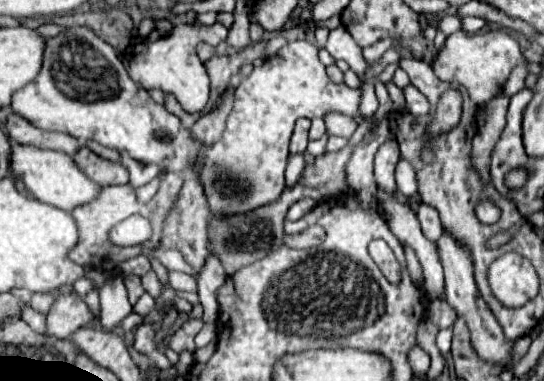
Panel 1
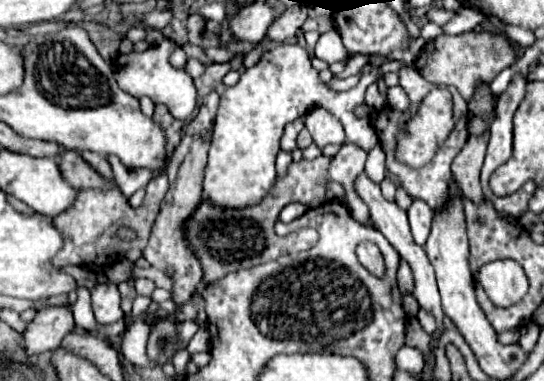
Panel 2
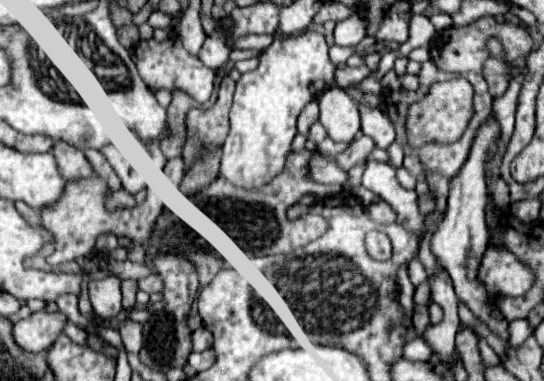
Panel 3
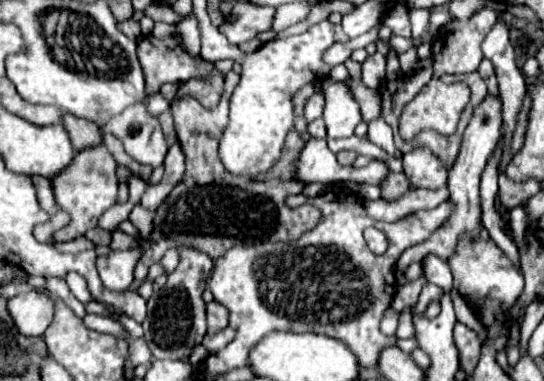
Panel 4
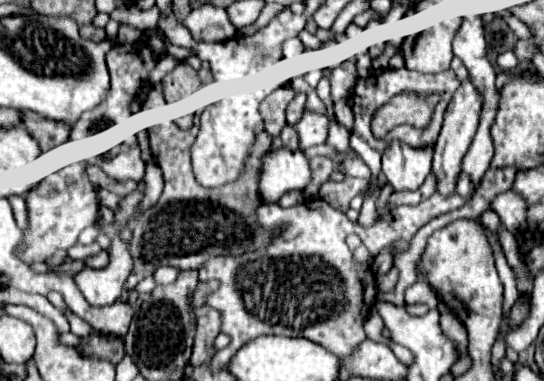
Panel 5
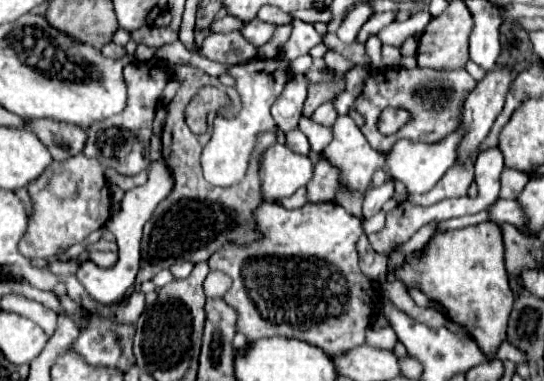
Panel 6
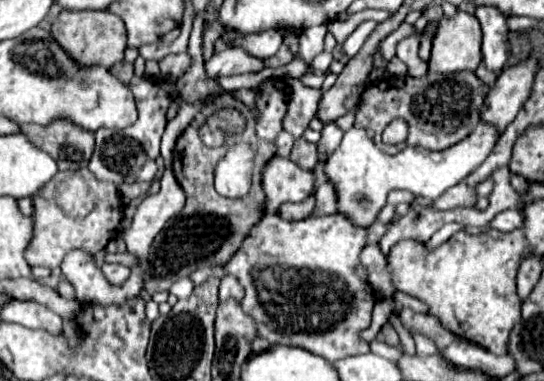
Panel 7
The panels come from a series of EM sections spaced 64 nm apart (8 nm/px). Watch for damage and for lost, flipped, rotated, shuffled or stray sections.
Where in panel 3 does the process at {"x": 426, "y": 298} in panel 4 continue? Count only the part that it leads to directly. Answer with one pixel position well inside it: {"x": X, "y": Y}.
{"x": 422, "y": 322}

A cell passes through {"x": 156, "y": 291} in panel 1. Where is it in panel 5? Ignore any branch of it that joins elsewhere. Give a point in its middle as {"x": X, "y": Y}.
{"x": 163, "y": 275}

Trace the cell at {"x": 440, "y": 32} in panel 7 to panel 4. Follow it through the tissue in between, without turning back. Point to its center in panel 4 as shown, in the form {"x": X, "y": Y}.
{"x": 457, "y": 50}

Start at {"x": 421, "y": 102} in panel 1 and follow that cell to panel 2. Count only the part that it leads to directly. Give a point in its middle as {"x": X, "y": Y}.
{"x": 399, "y": 100}

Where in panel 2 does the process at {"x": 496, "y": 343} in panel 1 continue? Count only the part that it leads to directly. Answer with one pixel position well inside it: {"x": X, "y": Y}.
{"x": 447, "y": 250}

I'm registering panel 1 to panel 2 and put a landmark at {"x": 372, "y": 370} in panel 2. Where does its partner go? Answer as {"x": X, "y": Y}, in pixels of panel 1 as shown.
{"x": 379, "y": 366}

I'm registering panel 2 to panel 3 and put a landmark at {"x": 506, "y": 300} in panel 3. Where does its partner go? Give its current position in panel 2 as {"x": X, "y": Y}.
{"x": 491, "y": 309}

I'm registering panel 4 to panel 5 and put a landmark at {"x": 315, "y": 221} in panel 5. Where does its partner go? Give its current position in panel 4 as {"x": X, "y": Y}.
{"x": 333, "y": 213}

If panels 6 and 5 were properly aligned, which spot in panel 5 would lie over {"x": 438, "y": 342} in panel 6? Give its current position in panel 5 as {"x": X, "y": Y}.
{"x": 428, "y": 334}

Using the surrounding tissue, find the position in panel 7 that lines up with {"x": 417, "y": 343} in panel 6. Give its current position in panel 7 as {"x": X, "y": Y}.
{"x": 429, "y": 354}

